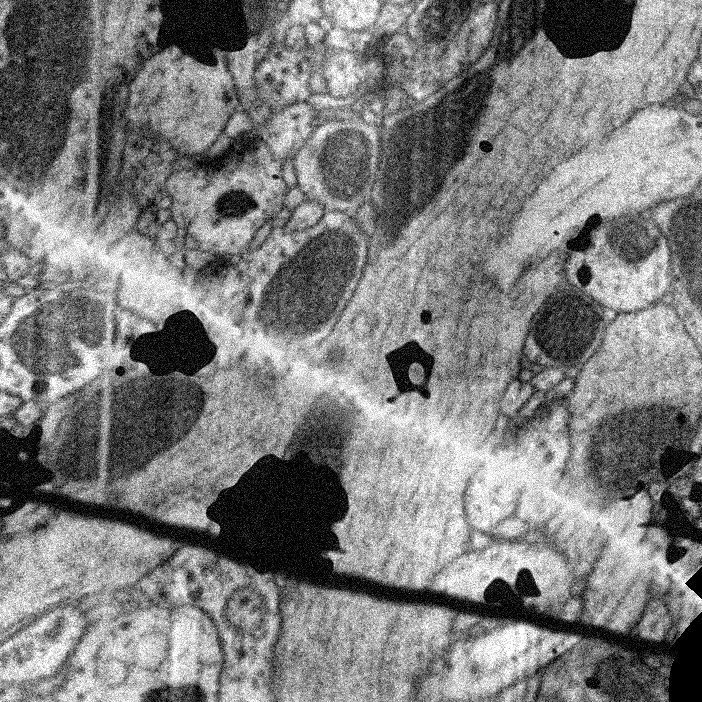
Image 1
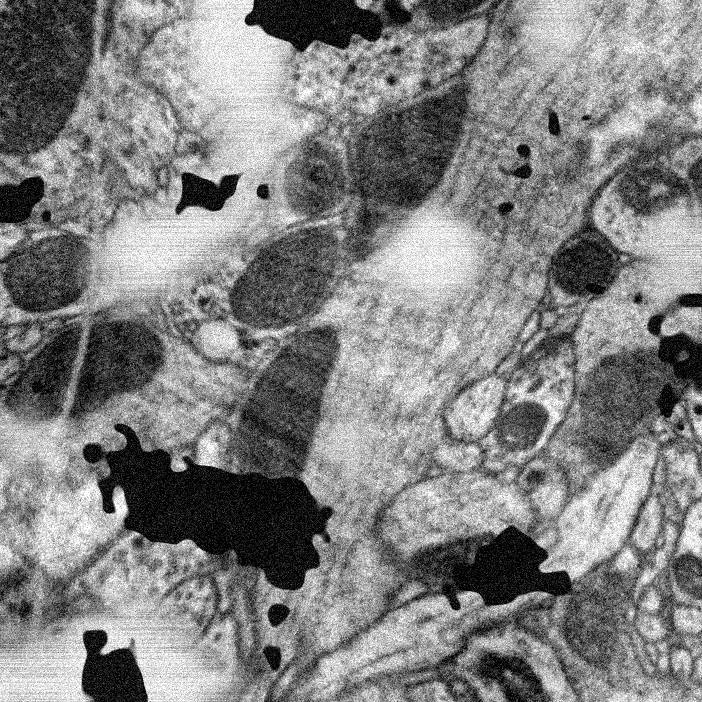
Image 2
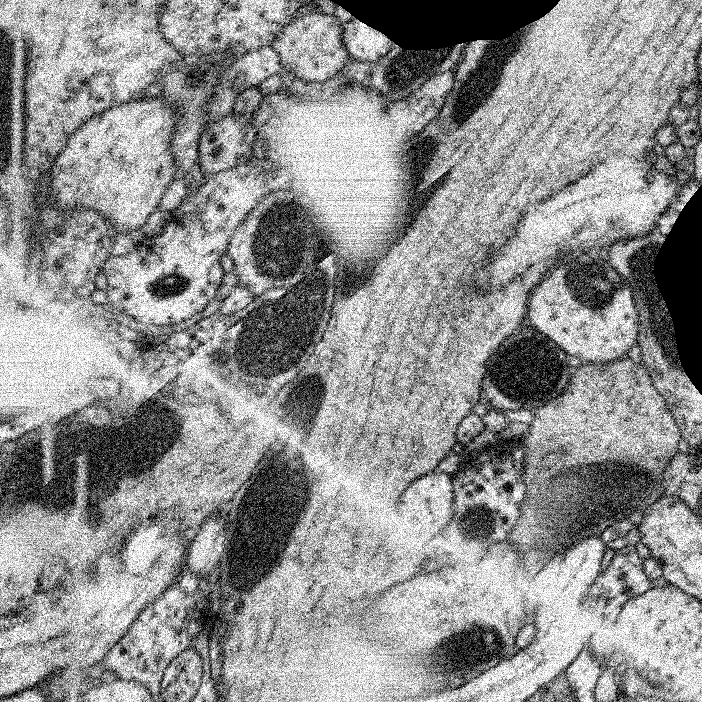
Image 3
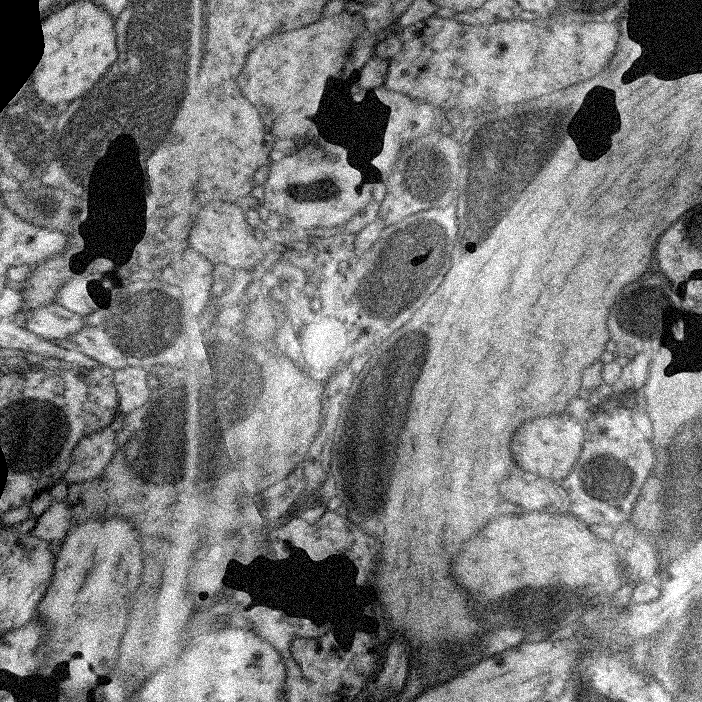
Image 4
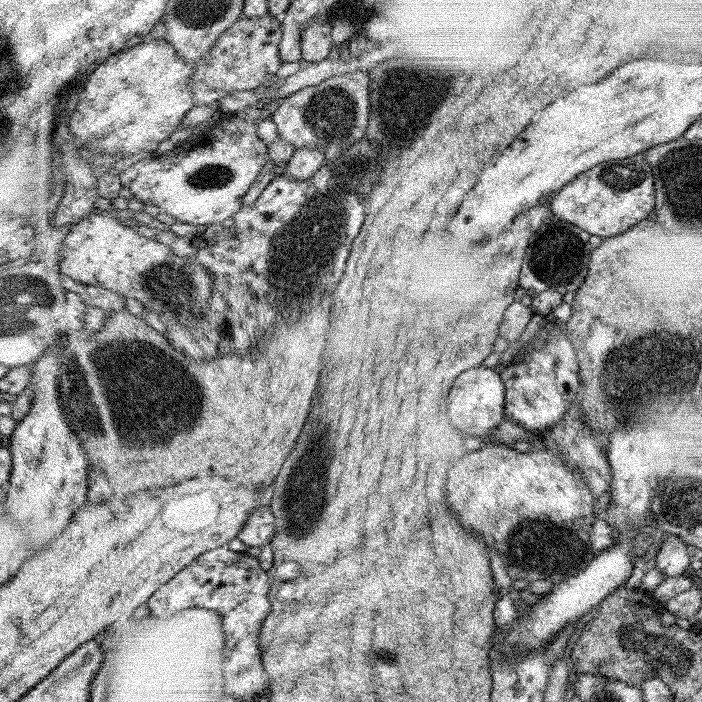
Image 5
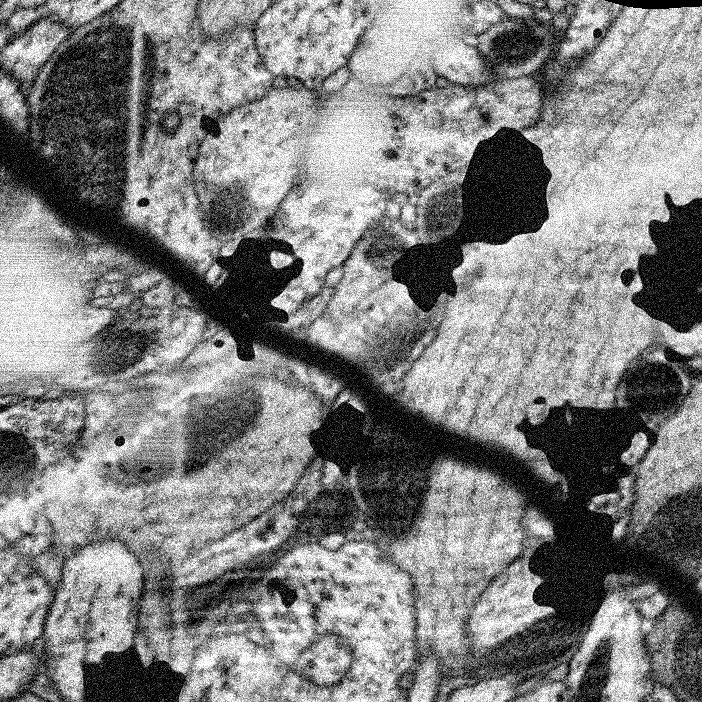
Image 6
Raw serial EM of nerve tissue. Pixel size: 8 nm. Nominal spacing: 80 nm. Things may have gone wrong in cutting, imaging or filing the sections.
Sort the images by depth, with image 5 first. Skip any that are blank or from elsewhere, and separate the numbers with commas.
5, 1, 3, 2, 4, 6

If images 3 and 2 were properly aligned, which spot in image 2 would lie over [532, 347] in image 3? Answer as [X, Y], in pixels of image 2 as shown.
[587, 248]

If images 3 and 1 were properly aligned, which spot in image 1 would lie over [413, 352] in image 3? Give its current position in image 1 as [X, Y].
[457, 316]

